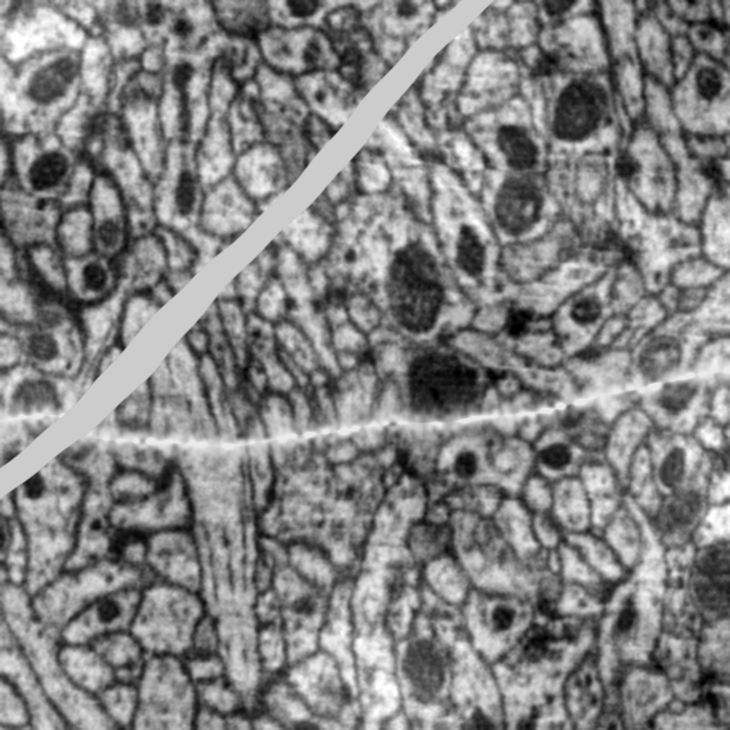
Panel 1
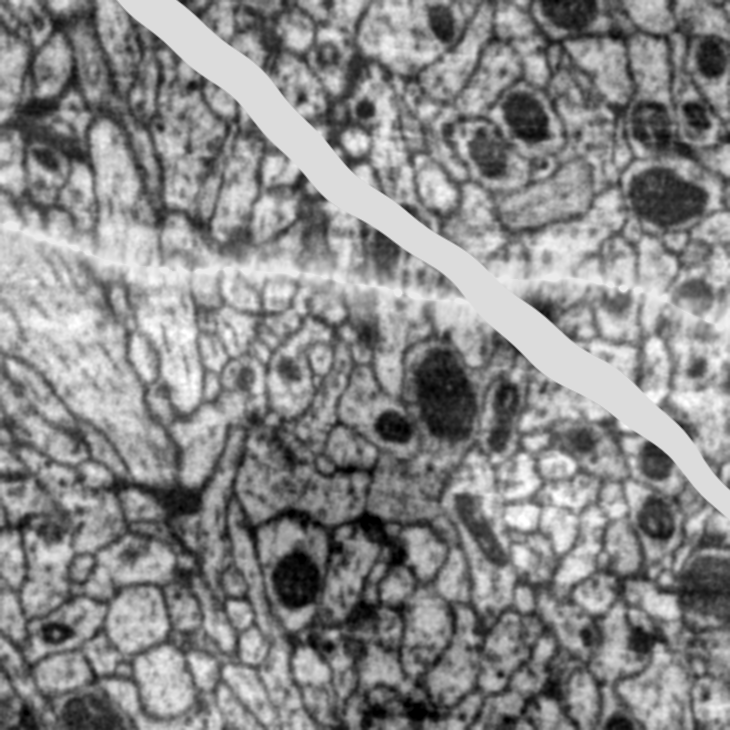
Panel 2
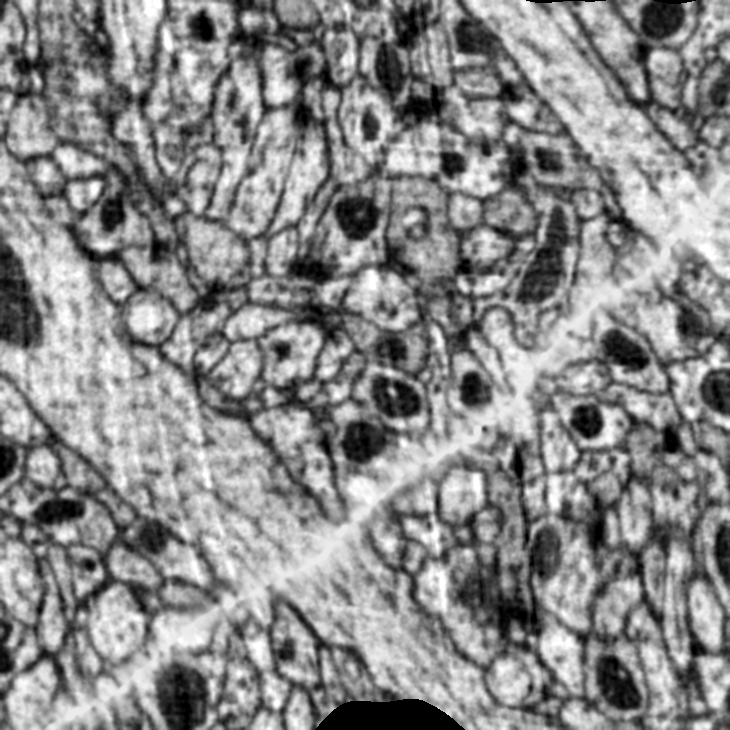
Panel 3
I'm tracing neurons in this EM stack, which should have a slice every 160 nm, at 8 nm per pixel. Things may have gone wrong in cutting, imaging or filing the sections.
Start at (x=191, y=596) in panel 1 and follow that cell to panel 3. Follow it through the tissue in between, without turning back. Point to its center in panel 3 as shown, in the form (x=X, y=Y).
(x=117, y=622)

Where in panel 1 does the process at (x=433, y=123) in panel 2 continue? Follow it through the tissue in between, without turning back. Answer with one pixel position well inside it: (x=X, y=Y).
(x=457, y=150)

